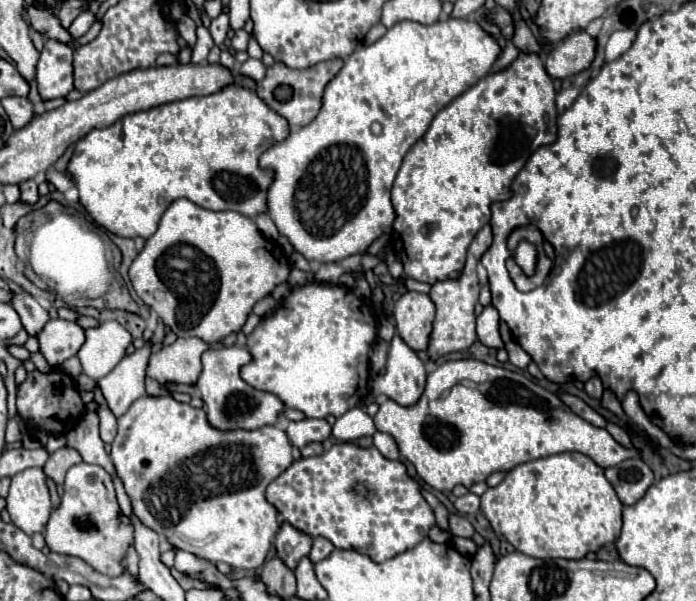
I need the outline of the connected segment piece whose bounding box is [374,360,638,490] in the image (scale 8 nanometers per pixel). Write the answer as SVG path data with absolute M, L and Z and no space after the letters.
M450 360L428 376L426 390L414 406L398 406L396 402L386 400L374 416L374 422L380 432L388 432L396 440L402 456L414 464L416 474L436 490L452 490L456 484L470 488L476 482L486 482L494 472L510 472L518 464L568 450L590 456L600 468L616 466L638 454L634 448L628 450L620 446L604 428L596 428L564 408L566 406L556 394L536 386L524 374L490 366L480 360Z

